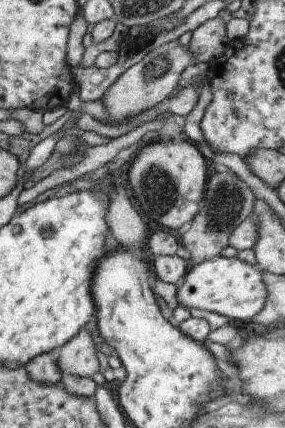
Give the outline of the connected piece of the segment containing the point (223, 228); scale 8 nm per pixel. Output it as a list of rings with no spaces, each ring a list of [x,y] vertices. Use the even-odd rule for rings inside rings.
[[[210,169],[205,182],[198,212],[190,220],[190,228],[181,236],[182,246],[187,252],[188,267],[215,257],[227,246],[227,240],[238,224],[249,218],[253,205],[253,193],[234,173]]]

